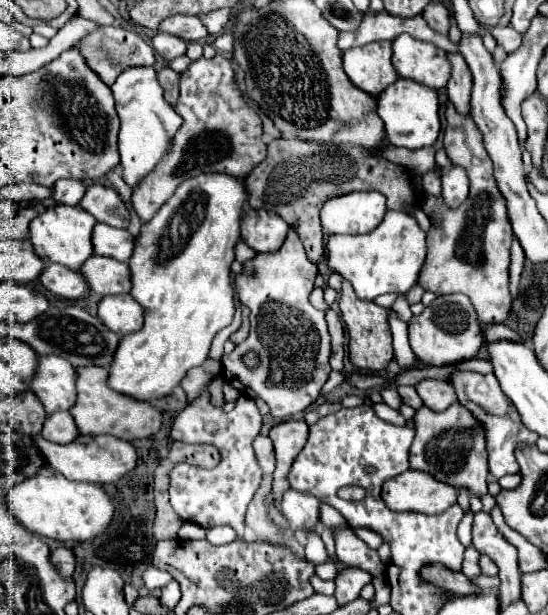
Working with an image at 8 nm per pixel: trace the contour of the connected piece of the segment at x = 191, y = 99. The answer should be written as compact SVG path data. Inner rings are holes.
M215 55L209 61L201 57L189 65L189 71L181 73L181 95L175 103L175 111L183 117L183 125L177 131L177 139L173 139L169 155L165 155L165 163L161 163L141 187L135 187L131 195L131 205L141 223L147 223L185 179L199 173L227 173L243 181L249 171L265 159L261 119L241 97L233 75L231 61L223 55Z

